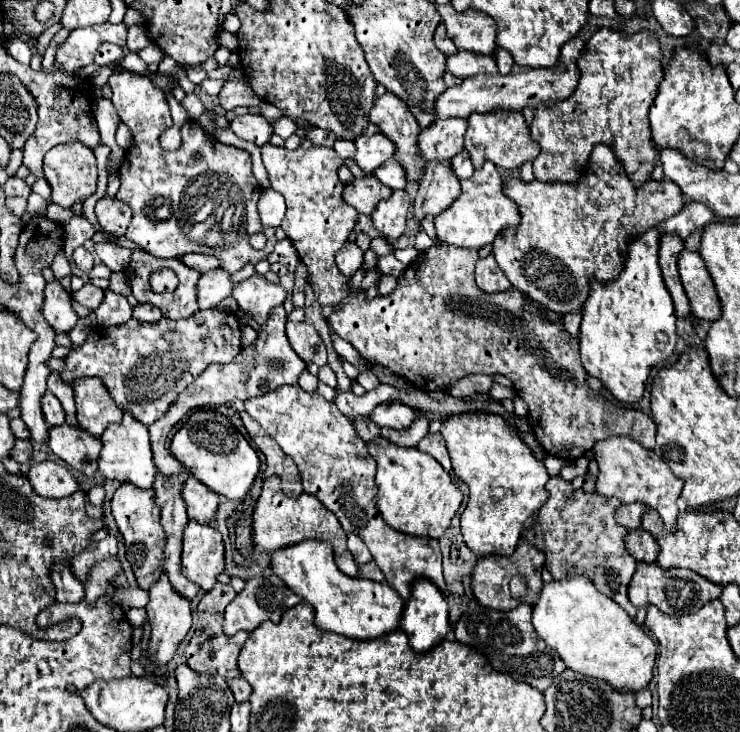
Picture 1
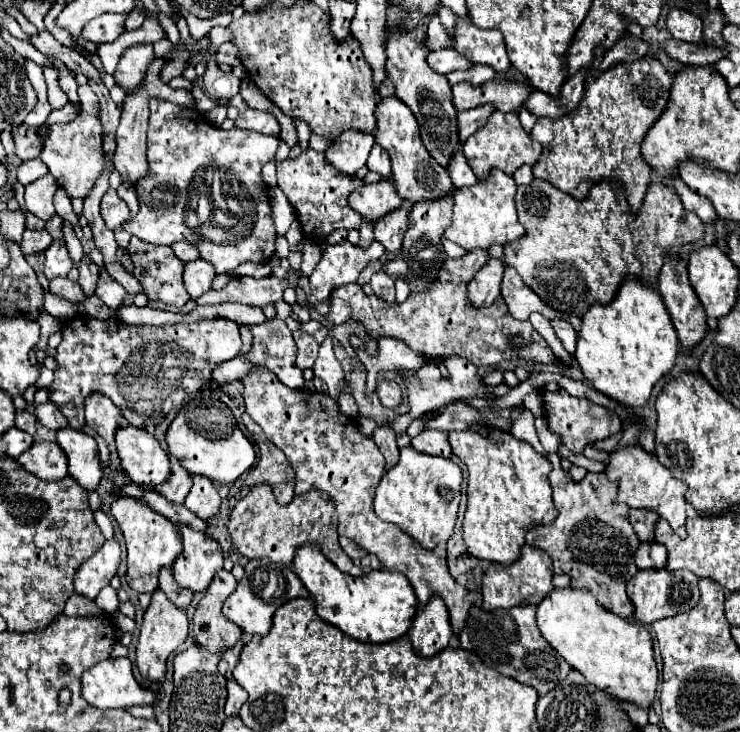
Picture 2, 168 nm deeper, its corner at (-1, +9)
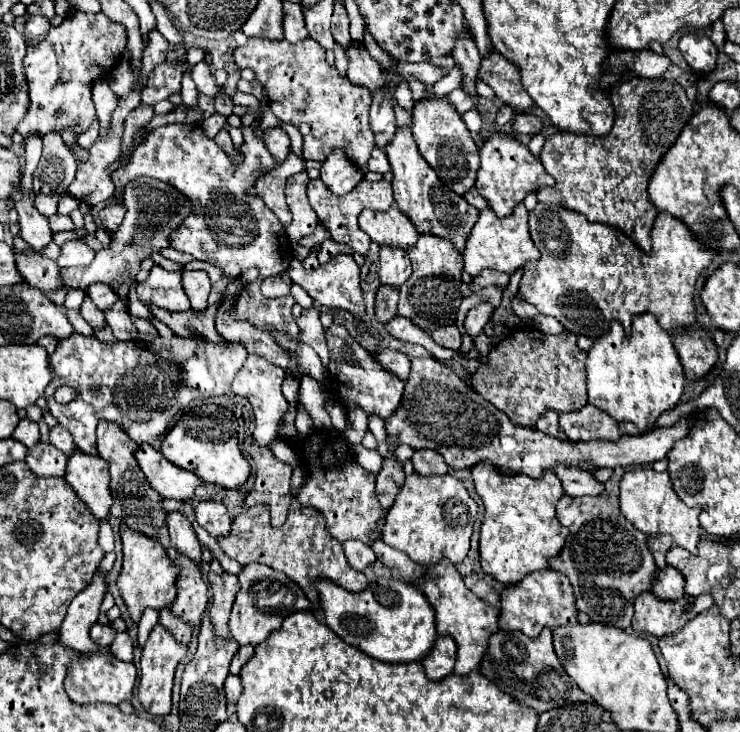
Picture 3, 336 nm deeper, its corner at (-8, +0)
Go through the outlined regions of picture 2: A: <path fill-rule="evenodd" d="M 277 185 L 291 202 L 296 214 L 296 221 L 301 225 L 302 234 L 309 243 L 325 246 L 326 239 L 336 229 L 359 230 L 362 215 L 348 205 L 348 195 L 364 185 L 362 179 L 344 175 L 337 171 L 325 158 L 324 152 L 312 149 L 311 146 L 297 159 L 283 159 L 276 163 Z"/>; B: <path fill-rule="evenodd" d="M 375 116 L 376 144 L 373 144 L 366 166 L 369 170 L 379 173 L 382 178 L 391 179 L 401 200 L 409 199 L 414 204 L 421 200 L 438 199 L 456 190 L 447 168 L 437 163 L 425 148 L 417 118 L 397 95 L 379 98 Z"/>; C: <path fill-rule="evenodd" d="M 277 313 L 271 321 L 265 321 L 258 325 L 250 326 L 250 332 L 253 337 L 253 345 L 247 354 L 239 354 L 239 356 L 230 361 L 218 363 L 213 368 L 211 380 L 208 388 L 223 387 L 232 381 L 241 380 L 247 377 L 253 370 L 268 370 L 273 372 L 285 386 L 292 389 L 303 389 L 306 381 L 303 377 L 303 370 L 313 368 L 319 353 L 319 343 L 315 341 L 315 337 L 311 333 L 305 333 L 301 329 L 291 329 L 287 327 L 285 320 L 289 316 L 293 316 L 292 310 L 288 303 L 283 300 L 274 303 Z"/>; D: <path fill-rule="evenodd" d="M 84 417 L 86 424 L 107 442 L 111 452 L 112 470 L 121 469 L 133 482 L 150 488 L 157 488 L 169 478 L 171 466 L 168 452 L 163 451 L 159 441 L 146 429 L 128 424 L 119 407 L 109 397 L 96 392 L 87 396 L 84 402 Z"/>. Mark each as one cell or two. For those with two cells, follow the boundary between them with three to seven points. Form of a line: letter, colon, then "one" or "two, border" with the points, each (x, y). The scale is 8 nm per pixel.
A: one
B: two, border (376, 144), (381, 146), (388, 154), (391, 178)
C: two, border (292, 332), (291, 336), (297, 347), (295, 363), (302, 370)
D: two, border (127, 424), (119, 427), (114, 432), (115, 451), (121, 468)

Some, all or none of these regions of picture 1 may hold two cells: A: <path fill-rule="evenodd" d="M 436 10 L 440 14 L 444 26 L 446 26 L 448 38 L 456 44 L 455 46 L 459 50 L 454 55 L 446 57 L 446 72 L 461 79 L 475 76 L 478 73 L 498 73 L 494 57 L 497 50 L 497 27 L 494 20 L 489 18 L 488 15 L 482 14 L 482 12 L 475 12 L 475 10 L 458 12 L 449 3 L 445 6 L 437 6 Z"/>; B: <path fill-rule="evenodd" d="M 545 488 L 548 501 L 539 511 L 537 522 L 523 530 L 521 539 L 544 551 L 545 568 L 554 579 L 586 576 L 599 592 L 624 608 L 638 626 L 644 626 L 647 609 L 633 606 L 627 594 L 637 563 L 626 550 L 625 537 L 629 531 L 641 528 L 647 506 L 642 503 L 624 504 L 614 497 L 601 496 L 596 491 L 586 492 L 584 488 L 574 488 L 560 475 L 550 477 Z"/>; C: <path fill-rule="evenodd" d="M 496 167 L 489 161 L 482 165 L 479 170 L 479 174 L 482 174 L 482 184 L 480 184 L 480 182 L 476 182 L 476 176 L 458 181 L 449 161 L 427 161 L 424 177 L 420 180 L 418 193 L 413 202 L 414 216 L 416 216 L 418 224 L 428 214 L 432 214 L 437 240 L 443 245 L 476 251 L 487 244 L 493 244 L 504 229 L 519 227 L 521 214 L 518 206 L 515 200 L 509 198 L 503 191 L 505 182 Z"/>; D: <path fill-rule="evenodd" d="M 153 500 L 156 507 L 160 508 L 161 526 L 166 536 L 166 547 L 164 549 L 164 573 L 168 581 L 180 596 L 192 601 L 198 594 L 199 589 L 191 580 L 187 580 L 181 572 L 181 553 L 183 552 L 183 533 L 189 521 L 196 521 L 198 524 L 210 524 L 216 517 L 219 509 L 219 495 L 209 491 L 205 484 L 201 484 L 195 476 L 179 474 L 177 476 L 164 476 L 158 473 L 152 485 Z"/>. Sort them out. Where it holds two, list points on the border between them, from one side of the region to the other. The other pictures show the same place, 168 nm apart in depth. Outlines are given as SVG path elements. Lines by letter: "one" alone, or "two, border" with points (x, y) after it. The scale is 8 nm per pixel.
A: two, border (459, 51), (470, 51), (476, 54), (493, 56)
B: two, border (623, 503), (615, 512), (614, 518), (629, 530)
C: two, border (461, 181), (460, 193), (443, 211), (434, 217)
D: two, border (188, 474), (181, 487), (181, 498), (189, 520)

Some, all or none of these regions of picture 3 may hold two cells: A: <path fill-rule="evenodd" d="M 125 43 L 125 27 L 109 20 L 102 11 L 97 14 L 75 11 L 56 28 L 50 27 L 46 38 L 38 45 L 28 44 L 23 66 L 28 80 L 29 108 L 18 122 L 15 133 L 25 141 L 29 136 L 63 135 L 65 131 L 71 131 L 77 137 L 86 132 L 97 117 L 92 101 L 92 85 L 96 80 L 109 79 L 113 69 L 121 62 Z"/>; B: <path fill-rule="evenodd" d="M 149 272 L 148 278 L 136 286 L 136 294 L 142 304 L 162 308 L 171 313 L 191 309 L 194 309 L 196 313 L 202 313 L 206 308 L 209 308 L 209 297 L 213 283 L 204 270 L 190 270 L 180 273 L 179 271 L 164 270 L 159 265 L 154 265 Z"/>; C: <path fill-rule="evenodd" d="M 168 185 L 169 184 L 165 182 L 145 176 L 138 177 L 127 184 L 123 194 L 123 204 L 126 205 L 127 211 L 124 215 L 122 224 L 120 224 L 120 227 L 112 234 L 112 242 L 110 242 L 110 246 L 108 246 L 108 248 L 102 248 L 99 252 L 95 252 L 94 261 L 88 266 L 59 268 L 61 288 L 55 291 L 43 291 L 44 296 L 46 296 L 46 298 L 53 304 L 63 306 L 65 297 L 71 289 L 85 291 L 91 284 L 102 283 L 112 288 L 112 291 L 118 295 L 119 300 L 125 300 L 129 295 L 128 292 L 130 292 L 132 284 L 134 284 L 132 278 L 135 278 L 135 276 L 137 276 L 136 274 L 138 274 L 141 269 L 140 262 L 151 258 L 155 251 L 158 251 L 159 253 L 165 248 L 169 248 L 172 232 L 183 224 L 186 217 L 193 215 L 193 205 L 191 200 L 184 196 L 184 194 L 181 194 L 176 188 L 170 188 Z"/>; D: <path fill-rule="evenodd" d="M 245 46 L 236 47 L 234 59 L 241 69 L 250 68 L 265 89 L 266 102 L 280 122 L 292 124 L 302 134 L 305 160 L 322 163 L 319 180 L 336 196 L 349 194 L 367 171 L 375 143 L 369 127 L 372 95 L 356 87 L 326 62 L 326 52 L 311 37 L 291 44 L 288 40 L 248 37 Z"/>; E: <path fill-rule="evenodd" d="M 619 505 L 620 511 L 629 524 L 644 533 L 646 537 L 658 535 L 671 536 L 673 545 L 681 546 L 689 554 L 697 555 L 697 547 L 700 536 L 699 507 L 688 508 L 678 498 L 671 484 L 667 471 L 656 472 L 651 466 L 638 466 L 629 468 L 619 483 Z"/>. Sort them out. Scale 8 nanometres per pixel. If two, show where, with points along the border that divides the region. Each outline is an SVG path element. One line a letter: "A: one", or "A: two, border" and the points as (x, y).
A: one
B: two, border (182, 273), (180, 283), (191, 308)
C: one
D: two, border (322, 163), (333, 151), (339, 150), (363, 173)
E: one

